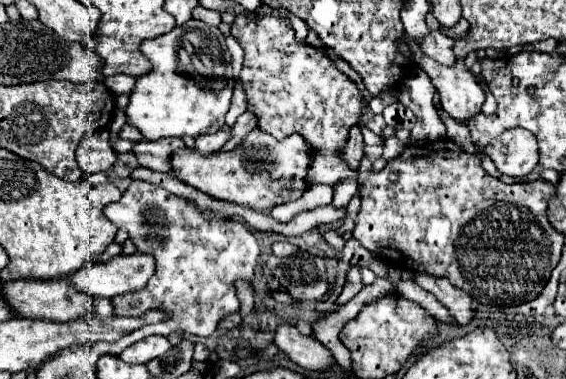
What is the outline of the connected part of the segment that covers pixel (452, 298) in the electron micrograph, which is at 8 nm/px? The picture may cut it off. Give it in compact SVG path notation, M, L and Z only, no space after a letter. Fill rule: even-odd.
M414 274L416 284L420 284L424 290L432 292L454 316L454 320L460 326L470 324L470 320L474 318L474 302L470 298L470 294L466 294L464 290L454 288L446 278L436 278L430 274Z

